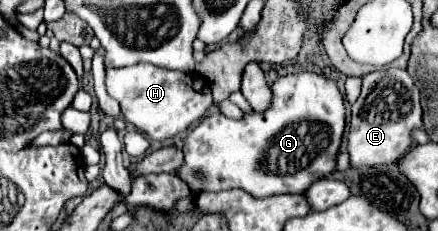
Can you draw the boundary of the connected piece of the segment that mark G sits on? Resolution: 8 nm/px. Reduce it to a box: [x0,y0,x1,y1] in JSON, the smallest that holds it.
[177,71,345,211]

